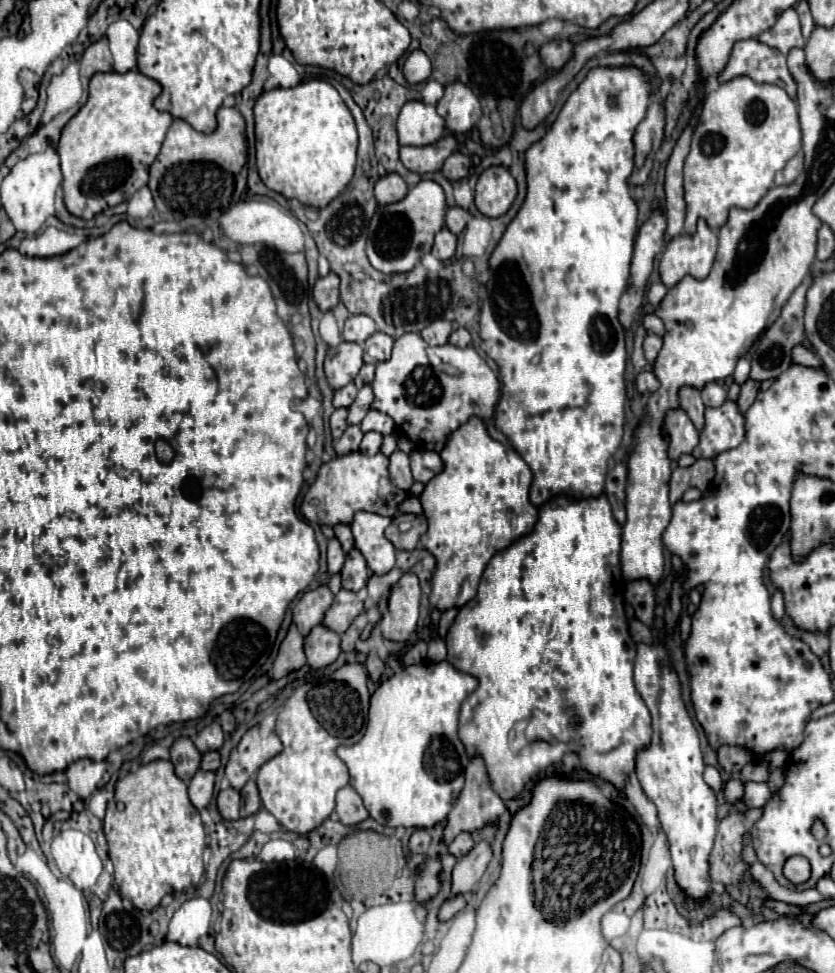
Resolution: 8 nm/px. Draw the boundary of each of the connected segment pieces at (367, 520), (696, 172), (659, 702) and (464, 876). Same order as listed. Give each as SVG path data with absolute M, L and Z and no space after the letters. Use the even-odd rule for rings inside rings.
M359 510L351 524L355 548L365 556L373 574L385 574L395 566L395 546L385 538L385 528L393 518Z
M737 76L723 84L717 90L709 92L703 102L699 122L693 132L691 152L685 160L685 202L687 218L685 232L693 234L697 220L705 218L713 232L727 222L729 210L735 208L753 208L773 186L773 178L785 164L801 152L801 128L797 118L797 104L789 94L775 84L757 84L749 76Z
M645 646L635 658L635 686L653 716L653 740L637 756L637 778L645 796L657 806L659 822L665 832L675 880L687 898L703 902L713 886L709 878L709 854L717 832L717 798L703 780L703 754L699 734L681 700L677 674L667 662L661 646Z
M479 842L475 844L475 848L459 858L455 870L453 870L453 894L459 892L471 892L473 886L479 882L479 878L483 876L483 872L487 870L489 862L493 858L493 848L489 842Z

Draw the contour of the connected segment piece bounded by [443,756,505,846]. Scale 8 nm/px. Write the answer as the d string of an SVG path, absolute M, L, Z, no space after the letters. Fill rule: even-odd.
M479 756L471 758L471 762L465 768L465 786L463 786L463 790L461 790L455 806L451 808L451 812L447 816L447 826L443 830L443 844L449 846L451 840L457 834L461 834L461 832L475 832L475 830L483 828L485 824L489 824L495 818L499 818L503 812L505 812L505 802L493 792L483 760Z

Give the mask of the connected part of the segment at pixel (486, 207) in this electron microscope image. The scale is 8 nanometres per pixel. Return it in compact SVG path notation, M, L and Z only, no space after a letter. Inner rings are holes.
M505 166L487 168L475 188L477 210L489 218L503 216L517 196L517 182Z

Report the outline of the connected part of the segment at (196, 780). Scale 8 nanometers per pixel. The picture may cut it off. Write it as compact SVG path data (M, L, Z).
M199 770L189 780L189 800L191 800L191 804L197 810L203 810L211 802L213 790L215 790L215 774L213 772Z

